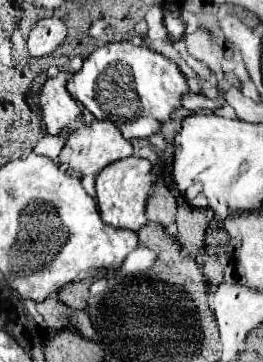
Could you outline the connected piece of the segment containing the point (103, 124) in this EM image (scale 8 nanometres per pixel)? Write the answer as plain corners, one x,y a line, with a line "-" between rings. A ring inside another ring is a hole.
93,120
87,126
77,128
75,132
69,134
67,144
59,154
59,160
61,160
63,166
67,166
69,170
75,170
75,172
79,172
83,176
85,174
97,176
105,166
113,164
115,160
129,158
129,156
133,156
133,152
135,150
131,146
131,142
123,138
123,134
119,132
119,128
113,122
109,122
109,120

